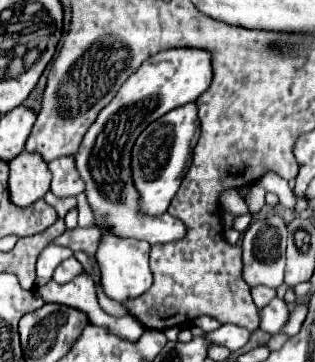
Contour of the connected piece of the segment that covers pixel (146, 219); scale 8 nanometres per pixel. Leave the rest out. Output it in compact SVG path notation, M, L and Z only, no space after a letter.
M173 48L149 60L121 86L117 96L99 112L75 152L75 168L85 182L85 196L97 228L109 228L119 238L137 238L149 244L173 242L185 236L181 220L161 214L151 218L139 210L139 192L131 182L131 150L137 136L169 110L195 102L211 84L211 54L207 50Z

